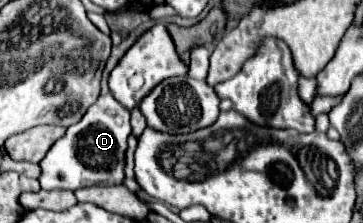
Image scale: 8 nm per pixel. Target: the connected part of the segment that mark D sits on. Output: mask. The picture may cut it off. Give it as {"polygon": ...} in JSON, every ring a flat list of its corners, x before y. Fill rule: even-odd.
{"polygon":[[112,94,100,96,82,120,66,130,66,134,56,140,40,162,42,174,38,178,42,190,72,190,86,186,114,186,124,182,126,148,130,136,130,112,114,100]]}

